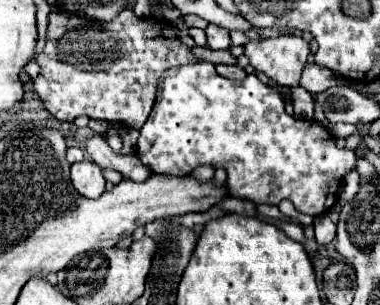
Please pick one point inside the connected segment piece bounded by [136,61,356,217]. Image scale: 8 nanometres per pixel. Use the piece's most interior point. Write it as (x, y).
(199, 118)

